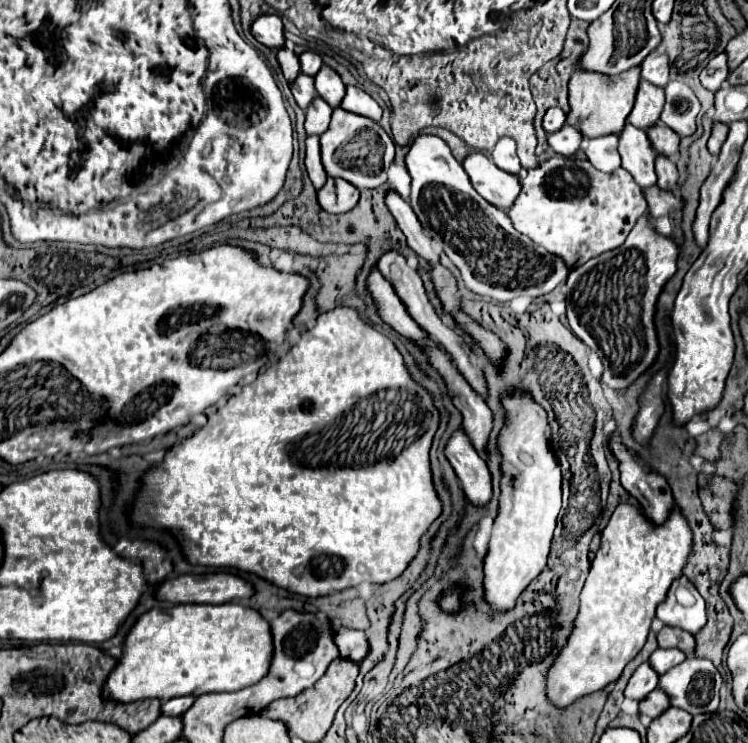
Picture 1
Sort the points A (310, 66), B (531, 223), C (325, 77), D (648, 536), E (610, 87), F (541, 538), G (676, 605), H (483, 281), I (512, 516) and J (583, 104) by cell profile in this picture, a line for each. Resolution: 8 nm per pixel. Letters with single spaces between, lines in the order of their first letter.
A
B
C
D
E J
F I
G
H

